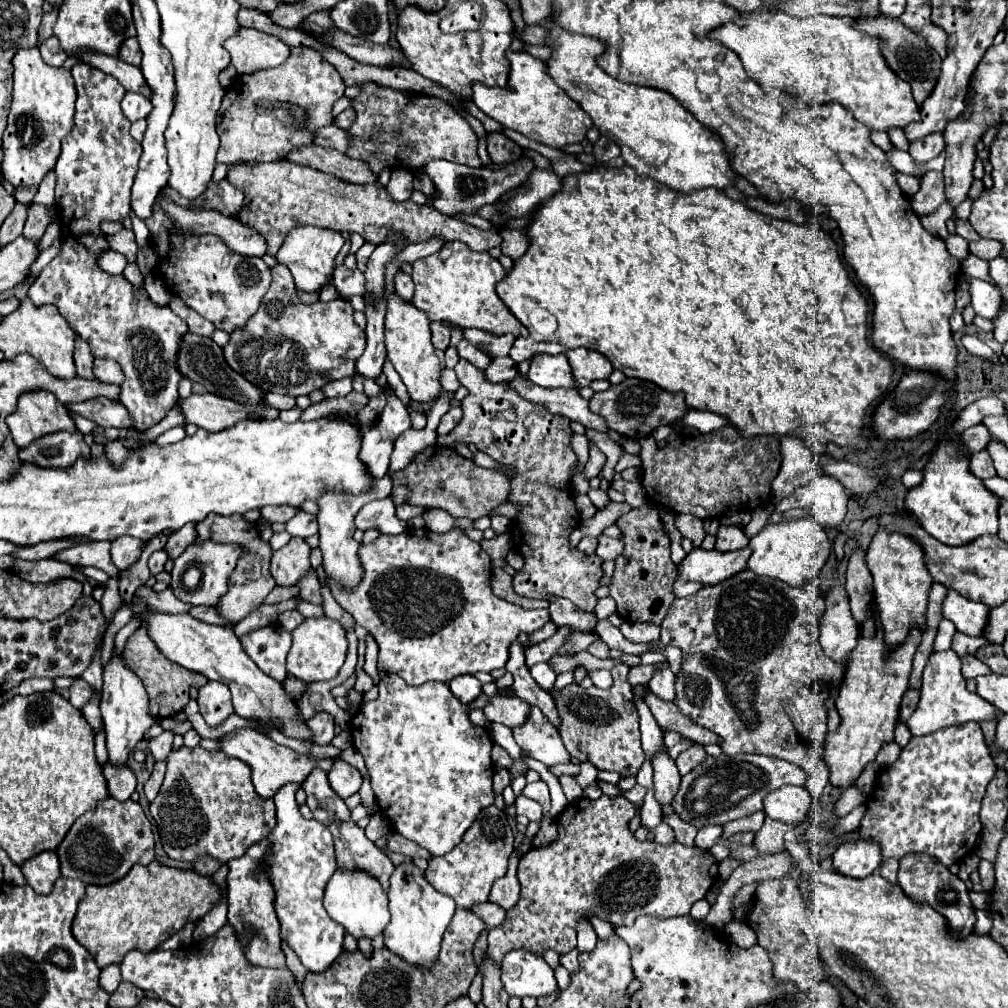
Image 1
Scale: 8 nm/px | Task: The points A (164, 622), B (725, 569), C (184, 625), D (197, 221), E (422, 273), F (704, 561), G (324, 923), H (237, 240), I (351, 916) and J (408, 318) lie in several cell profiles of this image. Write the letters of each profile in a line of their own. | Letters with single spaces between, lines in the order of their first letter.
A C
B F
D H
E
G
I
J

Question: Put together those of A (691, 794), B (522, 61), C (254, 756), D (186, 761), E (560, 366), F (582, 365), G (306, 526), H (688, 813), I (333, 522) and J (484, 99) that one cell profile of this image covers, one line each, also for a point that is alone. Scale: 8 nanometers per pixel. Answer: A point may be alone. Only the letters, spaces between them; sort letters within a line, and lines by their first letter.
A H
B J
C
D
E
F
G
I

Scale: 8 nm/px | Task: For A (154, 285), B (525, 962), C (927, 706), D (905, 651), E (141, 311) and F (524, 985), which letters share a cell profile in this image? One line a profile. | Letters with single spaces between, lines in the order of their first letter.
A
B F
C
D
E

